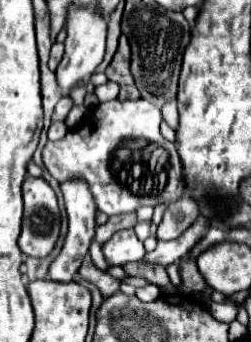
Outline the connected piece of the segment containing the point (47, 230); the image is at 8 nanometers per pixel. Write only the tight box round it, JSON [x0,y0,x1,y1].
[19,177,61,257]

